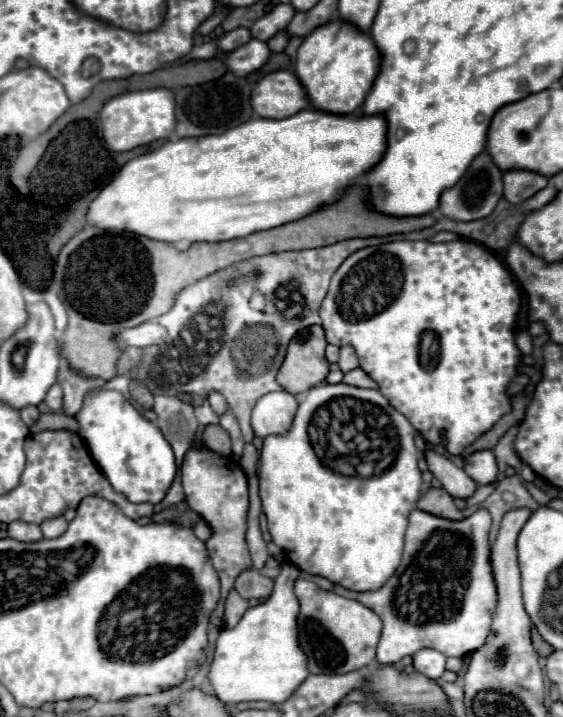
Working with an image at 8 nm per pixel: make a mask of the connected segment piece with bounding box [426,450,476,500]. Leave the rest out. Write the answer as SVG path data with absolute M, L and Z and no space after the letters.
M426 450L426 462L430 472L440 480L442 488L452 498L470 498L476 492L476 482L458 466L454 466L446 456Z

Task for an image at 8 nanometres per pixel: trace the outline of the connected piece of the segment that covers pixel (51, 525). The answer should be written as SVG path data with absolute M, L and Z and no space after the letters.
M60 516L60 518L52 518L52 520L46 520L42 526L42 534L44 538L58 538L60 534L64 534L64 530L68 528L68 522Z

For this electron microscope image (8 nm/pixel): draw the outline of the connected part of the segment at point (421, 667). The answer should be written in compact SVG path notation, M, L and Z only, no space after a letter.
M424 648L424 650L416 652L412 658L414 658L414 668L428 678L438 680L446 672L446 656L436 650Z

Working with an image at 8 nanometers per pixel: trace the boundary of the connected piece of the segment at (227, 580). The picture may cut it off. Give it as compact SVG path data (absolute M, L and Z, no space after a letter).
M192 446L184 456L180 466L182 472L182 486L184 486L184 500L190 510L200 514L200 518L210 526L210 538L206 540L208 556L214 564L214 570L220 578L220 602L216 604L210 624L218 630L224 628L224 602L228 592L234 588L234 582L240 572L252 566L250 554L244 542L246 534L246 510L248 510L248 484L246 474L232 458L222 458L206 448Z

